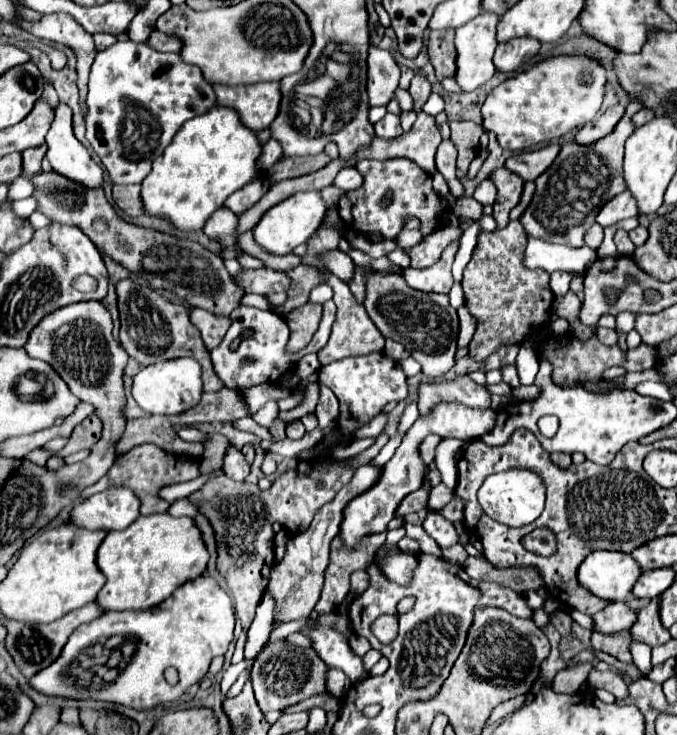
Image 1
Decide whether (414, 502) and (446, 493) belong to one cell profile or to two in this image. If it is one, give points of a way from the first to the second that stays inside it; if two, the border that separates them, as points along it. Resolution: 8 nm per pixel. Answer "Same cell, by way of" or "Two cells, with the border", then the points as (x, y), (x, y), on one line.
Two cells, with the border (428, 508), (429, 495), (431, 490)

